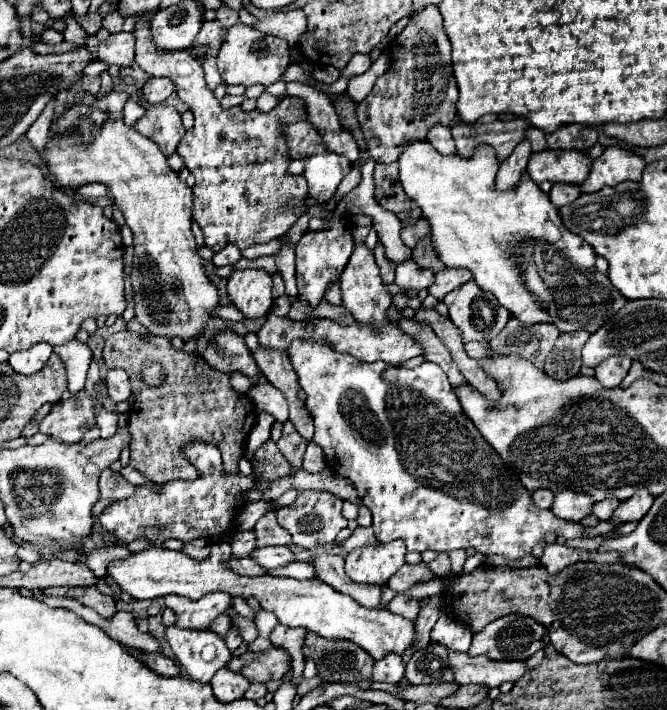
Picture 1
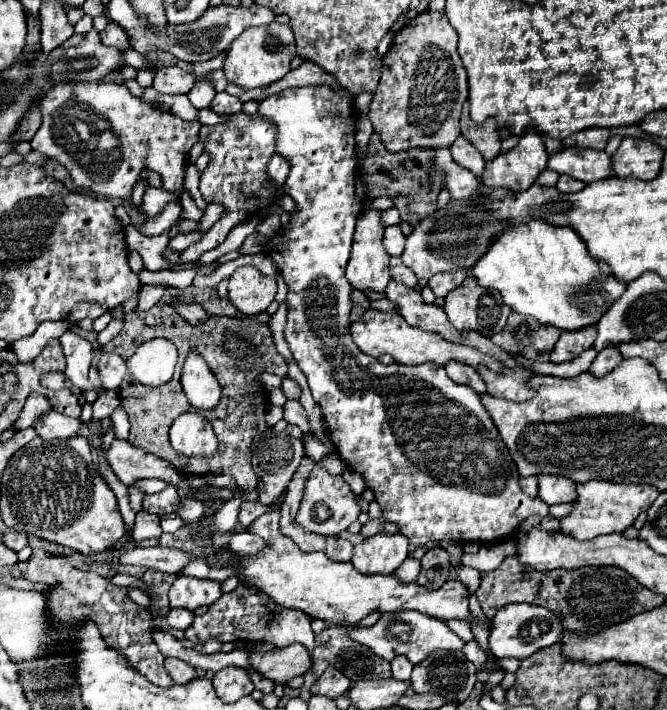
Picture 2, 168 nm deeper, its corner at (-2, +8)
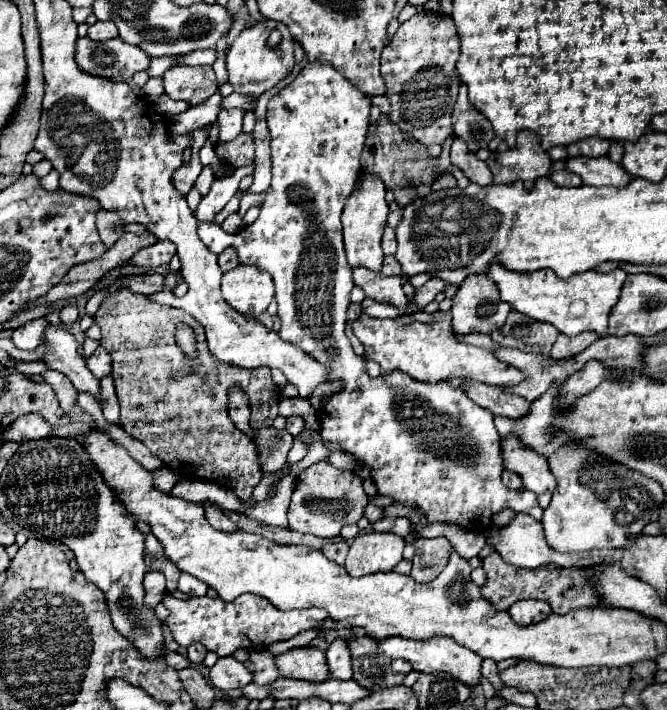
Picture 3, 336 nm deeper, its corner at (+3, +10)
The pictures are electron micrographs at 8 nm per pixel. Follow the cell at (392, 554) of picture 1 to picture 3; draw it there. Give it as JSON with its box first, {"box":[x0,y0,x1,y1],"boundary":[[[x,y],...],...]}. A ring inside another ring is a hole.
{"box":[345,532,405,576],"boundary":[[[391,532],[359,534],[347,554],[345,570],[351,576],[389,572],[403,560],[405,538]]]}

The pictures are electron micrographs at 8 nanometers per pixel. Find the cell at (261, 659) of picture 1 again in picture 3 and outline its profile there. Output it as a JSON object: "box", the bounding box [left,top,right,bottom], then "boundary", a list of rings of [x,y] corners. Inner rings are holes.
{"box":[275,646,329,682],"boundary":[[[311,646],[287,650],[275,656],[275,664],[277,664],[279,676],[283,678],[297,678],[297,680],[309,680],[309,682],[329,680],[325,654]]]}

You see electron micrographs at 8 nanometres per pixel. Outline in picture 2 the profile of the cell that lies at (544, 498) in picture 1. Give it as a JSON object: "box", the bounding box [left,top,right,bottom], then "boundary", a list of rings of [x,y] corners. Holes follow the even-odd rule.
{"box":[520,476,538,496],"boundary":[[[528,476],[528,478],[520,478],[520,488],[524,494],[528,496],[538,496],[538,480],[536,476]]]}

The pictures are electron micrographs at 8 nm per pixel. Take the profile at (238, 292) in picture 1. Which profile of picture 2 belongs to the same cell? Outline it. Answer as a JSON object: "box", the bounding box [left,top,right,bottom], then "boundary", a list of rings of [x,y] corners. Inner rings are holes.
{"box":[228,266,276,316],"boundary":[[[254,266],[238,268],[228,280],[230,304],[246,316],[264,312],[276,296],[274,276],[266,276]]]}

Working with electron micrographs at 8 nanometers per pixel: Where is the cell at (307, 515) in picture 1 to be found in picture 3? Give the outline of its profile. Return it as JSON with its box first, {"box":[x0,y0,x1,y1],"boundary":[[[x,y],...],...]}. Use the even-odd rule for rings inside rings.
{"box":[289,462,367,538],"boundary":[[[317,462],[313,466],[309,466],[305,470],[305,474],[301,474],[297,478],[297,484],[295,484],[295,490],[293,490],[293,496],[291,496],[291,504],[289,504],[289,528],[295,530],[295,532],[301,532],[301,534],[313,534],[313,536],[321,536],[321,538],[335,538],[339,536],[341,528],[345,524],[355,524],[361,516],[363,516],[363,508],[367,506],[367,494],[363,490],[363,484],[361,484],[361,478],[351,472],[351,470],[337,470],[335,466],[331,466],[329,462]],[[321,502],[335,502],[335,510],[321,510]]]}

